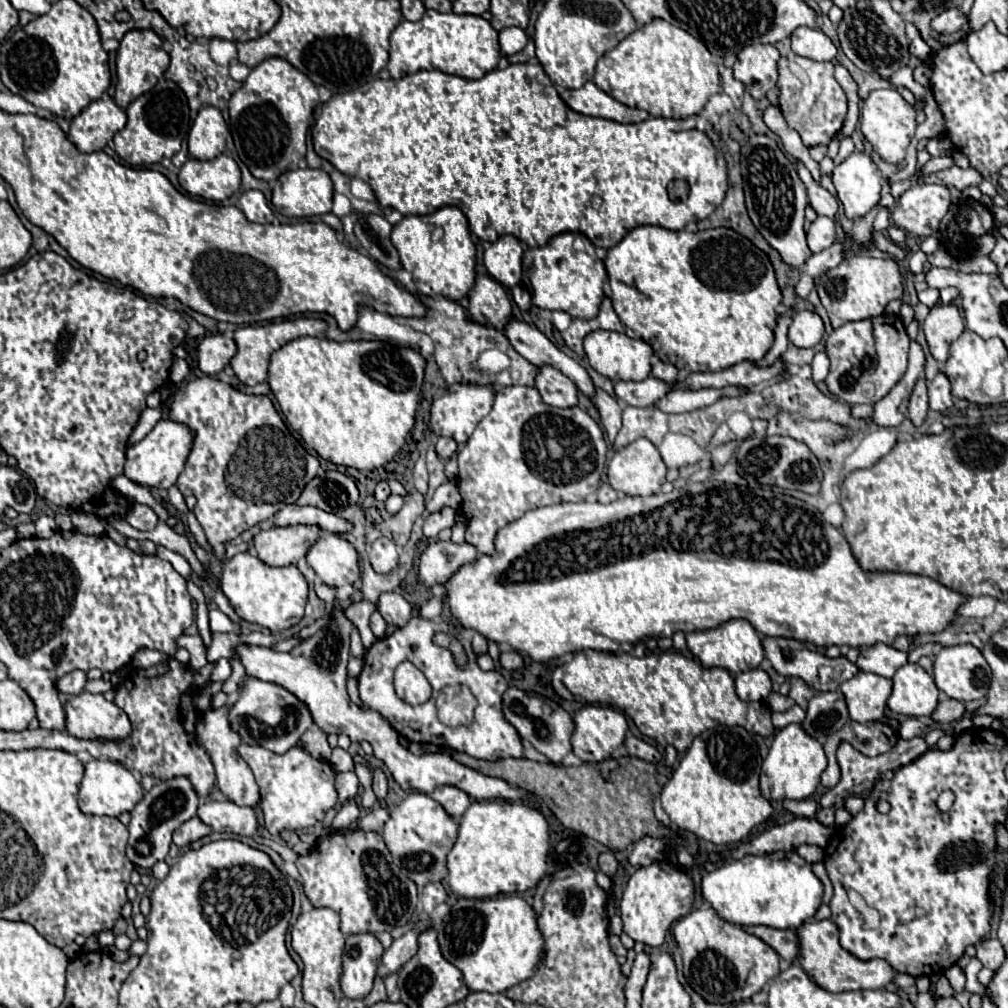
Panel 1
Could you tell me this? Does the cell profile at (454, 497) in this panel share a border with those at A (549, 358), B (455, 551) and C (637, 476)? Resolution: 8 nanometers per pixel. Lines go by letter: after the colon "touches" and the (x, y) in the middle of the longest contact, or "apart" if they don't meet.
A: apart
B: apart
C: apart

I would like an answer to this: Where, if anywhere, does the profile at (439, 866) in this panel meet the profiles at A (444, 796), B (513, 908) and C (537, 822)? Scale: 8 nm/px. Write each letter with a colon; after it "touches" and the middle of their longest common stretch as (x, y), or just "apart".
A: touches (443, 807)
B: apart
C: touches (450, 850)

